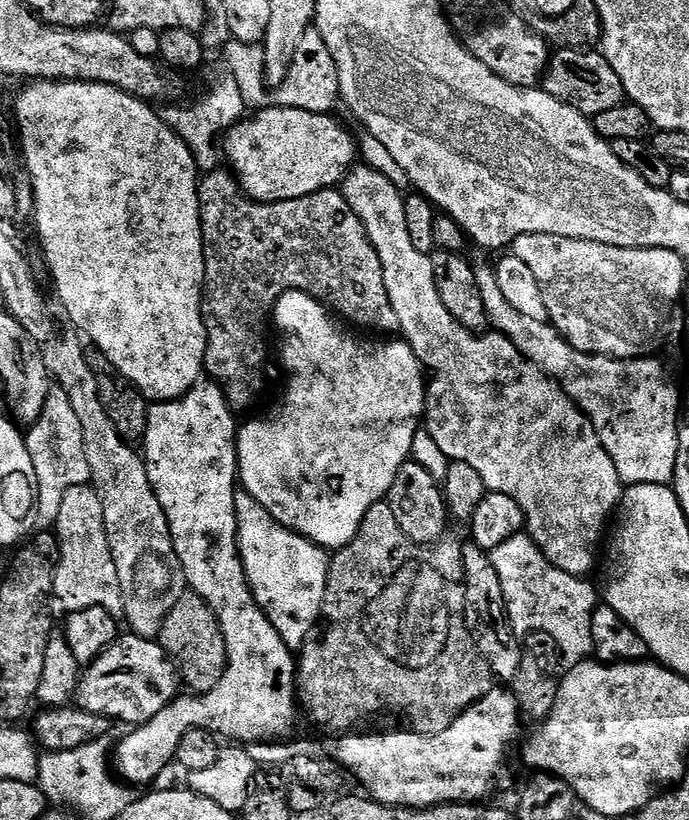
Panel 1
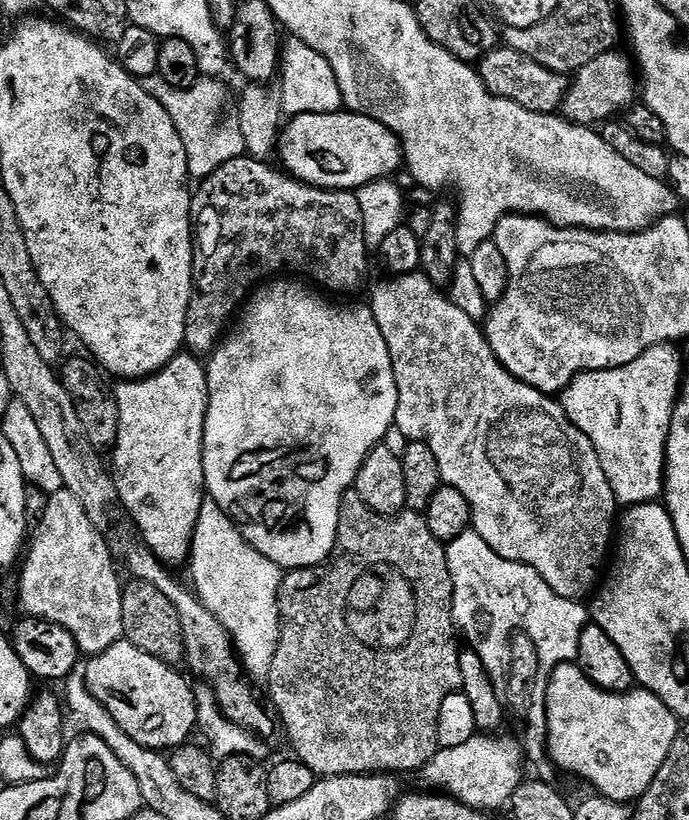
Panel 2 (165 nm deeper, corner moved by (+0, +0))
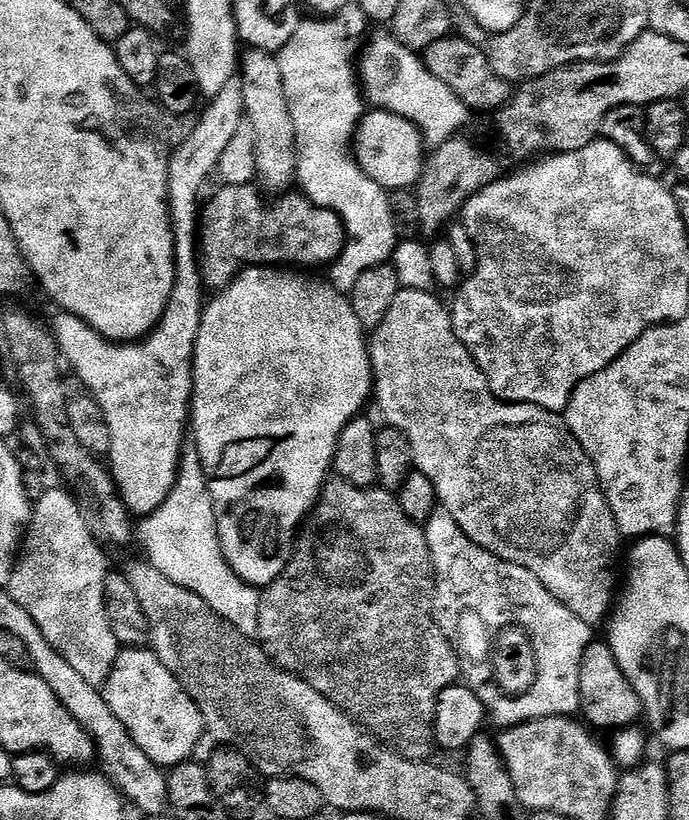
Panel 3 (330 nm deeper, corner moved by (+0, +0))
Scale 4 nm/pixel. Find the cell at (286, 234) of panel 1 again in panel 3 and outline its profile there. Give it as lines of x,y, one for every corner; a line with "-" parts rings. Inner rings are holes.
252,184
246,185
227,185
221,187
221,192
216,192
212,196
212,201
203,205
202,211
199,215
199,237
198,237
198,251
200,257
200,273
204,279
205,285
209,289
219,290
227,288
241,272
244,271
246,266
296,266
292,264
325,264
325,266
331,266
339,260
344,245
346,243
346,233
344,230
344,224
341,222
340,217
335,212
331,212
329,208
317,208
307,196
301,194
299,191
292,190
287,194
281,195
272,204
272,208
263,200
265,197
262,195
259,187

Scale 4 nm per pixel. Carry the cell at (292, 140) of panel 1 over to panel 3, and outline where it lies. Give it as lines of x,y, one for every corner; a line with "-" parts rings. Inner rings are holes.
372,110
356,127
354,155
360,163
360,169
374,182
378,182
378,186
382,186
385,190
411,189
424,169
426,145
420,131
406,118
398,118
389,112

